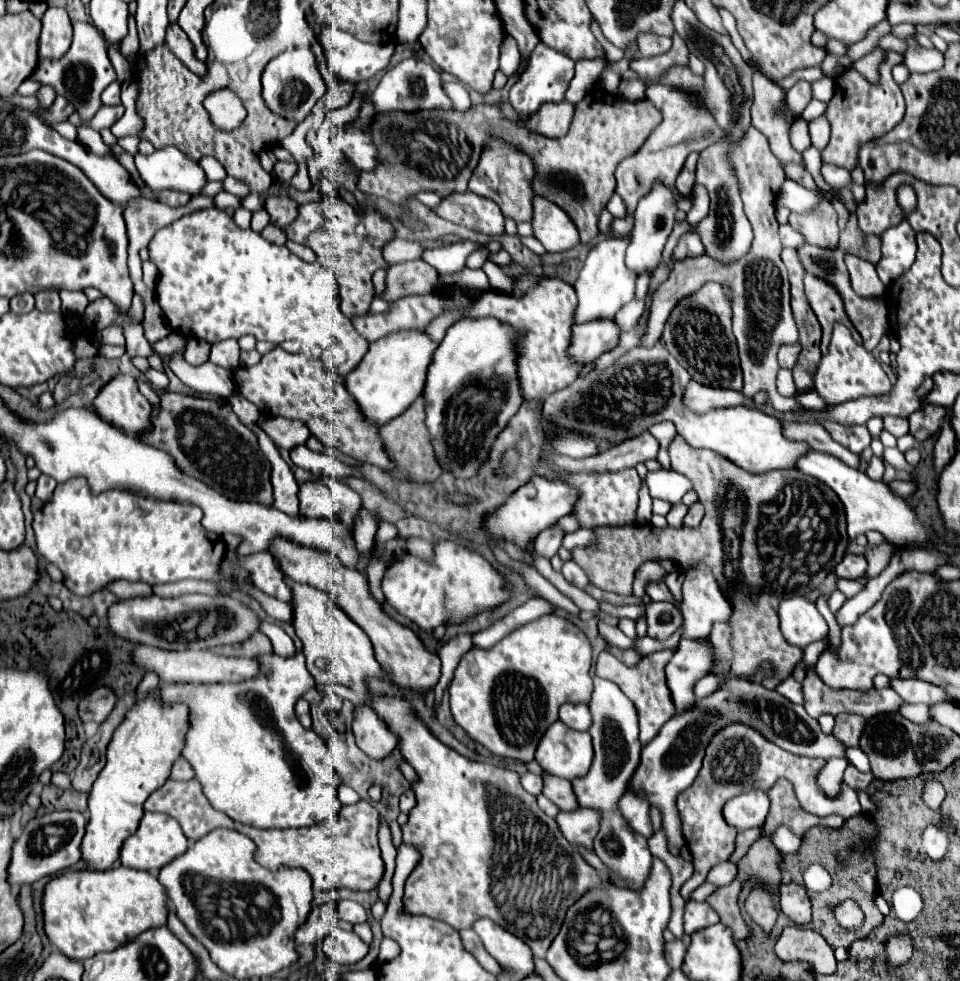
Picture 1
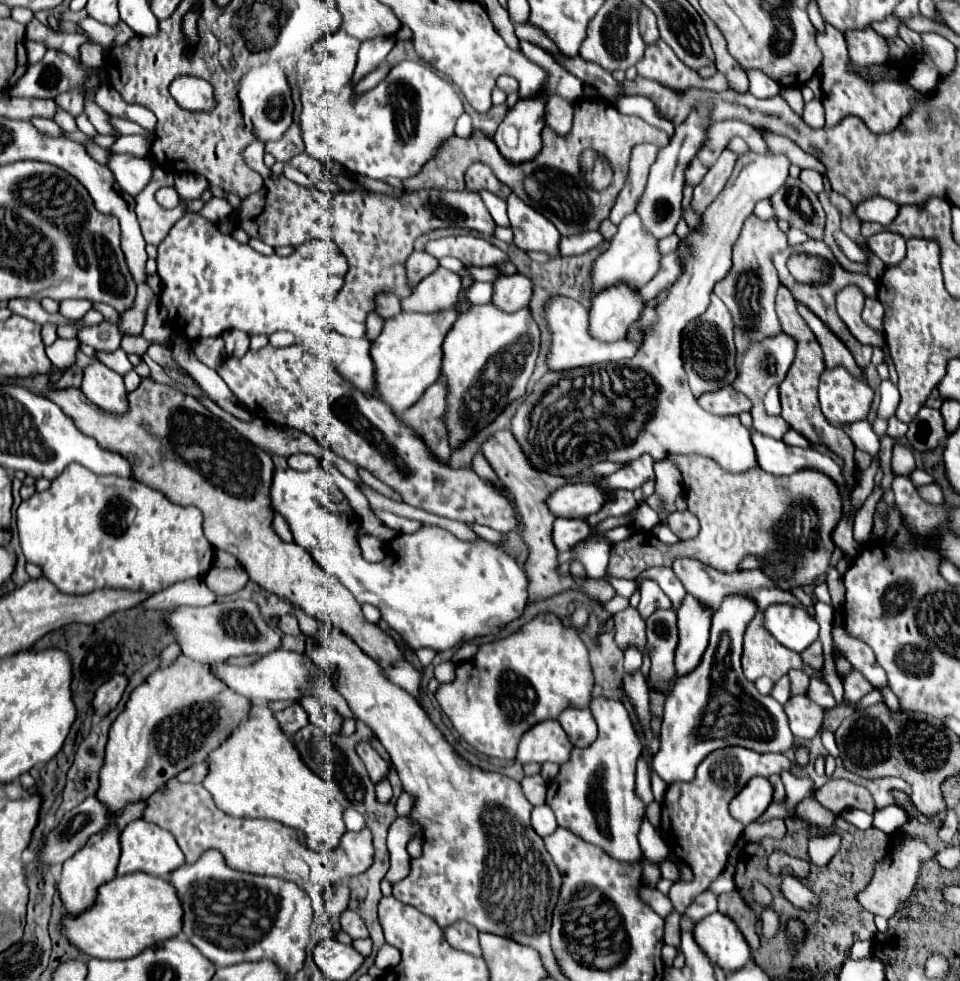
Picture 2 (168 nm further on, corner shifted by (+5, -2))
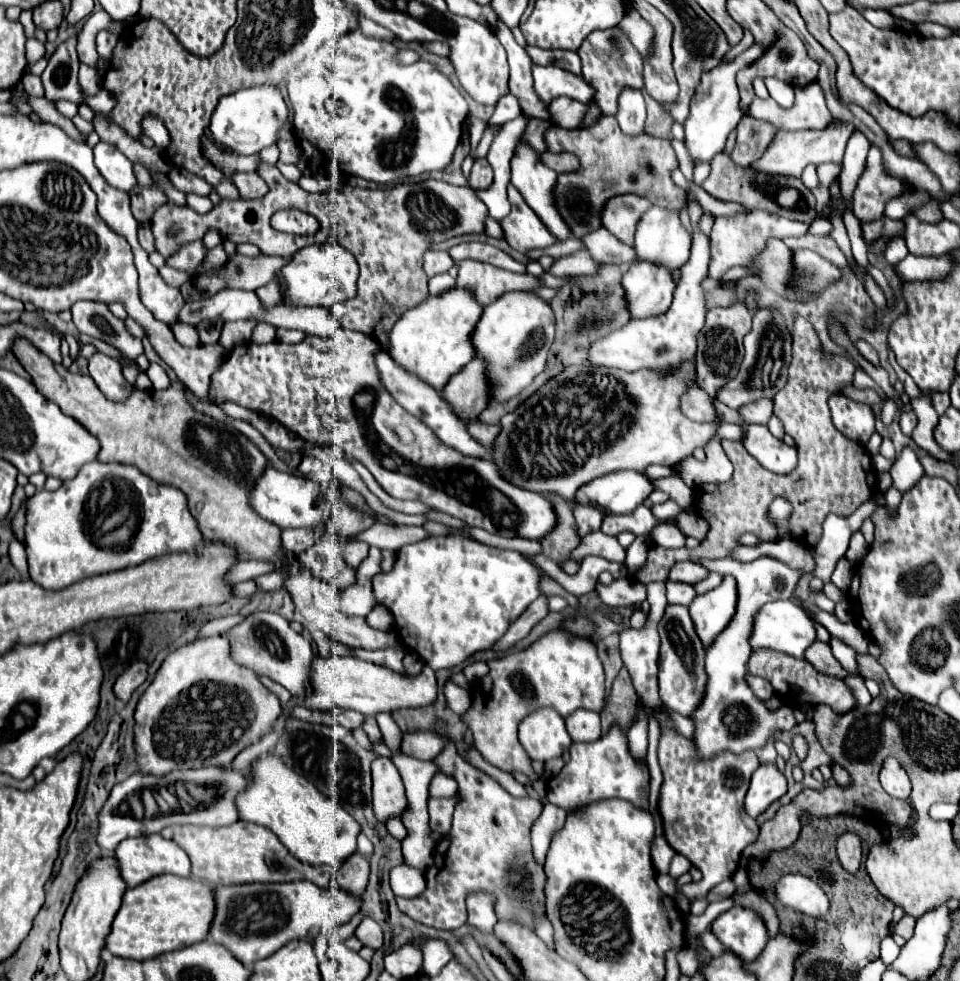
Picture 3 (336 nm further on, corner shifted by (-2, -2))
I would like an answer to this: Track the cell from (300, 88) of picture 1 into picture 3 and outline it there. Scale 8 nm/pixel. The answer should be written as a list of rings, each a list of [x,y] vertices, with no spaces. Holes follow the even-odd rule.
[[[263,84],[237,90],[221,98],[217,110],[213,112],[209,130],[215,140],[237,150],[239,154],[259,154],[263,148],[277,144],[279,130],[289,120],[289,108],[283,100],[281,88],[277,84]]]

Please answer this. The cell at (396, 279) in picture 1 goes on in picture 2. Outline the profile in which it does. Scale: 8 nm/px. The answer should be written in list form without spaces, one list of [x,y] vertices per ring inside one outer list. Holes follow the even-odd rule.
[[[412,252],[410,258],[406,260],[406,274],[410,286],[416,286],[418,280],[428,276],[438,268],[438,260],[426,252]]]

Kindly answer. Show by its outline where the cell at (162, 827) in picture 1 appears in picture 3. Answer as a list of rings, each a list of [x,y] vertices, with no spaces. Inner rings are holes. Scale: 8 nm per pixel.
[[[149,834],[141,838],[127,838],[121,842],[115,850],[115,856],[119,860],[121,876],[127,882],[129,888],[145,882],[147,878],[153,878],[157,874],[177,874],[177,876],[189,876],[191,874],[191,862],[185,850],[181,850],[173,840],[163,838],[161,834]]]

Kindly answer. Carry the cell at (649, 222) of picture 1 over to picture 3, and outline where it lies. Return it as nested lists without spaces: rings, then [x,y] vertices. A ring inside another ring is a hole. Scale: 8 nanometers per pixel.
[[[753,44],[749,50],[745,50],[741,56],[737,56],[733,62],[721,64],[703,74],[701,84],[697,86],[697,92],[691,100],[689,116],[683,124],[685,148],[687,148],[693,164],[711,162],[711,158],[725,148],[725,140],[727,140],[729,132],[739,124],[739,120],[743,116],[743,112],[739,110],[739,90],[735,84],[735,74],[737,74],[737,70],[741,70],[741,66],[747,66],[749,62],[757,60],[759,56],[761,56],[761,46]]]

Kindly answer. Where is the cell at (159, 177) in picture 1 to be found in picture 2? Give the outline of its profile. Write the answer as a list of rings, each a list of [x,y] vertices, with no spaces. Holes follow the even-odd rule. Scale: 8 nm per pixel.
[[[110,150],[106,166],[114,174],[114,182],[120,190],[130,196],[136,196],[152,178],[152,164],[132,154],[116,154]]]

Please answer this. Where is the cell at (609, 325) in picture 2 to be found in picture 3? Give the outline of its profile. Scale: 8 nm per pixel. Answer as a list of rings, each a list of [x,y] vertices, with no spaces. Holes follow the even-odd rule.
[[[649,262],[631,264],[621,278],[621,286],[631,320],[663,314],[669,308],[675,290],[671,272]]]

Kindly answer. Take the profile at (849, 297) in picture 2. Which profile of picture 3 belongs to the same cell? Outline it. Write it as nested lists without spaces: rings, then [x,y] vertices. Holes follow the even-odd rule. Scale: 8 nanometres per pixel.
[[[859,338],[857,340],[857,348],[861,350],[861,354],[869,360],[869,362],[873,362],[873,364],[879,364],[879,356],[877,356],[877,350],[869,344],[869,342],[865,342],[863,338]]]

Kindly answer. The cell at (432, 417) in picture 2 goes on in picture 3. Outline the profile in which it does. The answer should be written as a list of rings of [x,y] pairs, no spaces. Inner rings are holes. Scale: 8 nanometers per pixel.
[[[475,358],[461,372],[451,376],[447,386],[441,390],[441,396],[447,400],[453,414],[457,414],[457,418],[467,426],[487,408],[487,392],[483,362]]]

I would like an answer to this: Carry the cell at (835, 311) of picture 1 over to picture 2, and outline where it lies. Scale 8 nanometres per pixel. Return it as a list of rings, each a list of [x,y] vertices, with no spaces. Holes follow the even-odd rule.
[[[796,304],[800,316],[806,320],[808,328],[814,332],[816,340],[820,342],[822,350],[824,350],[824,360],[826,360],[826,368],[834,368],[834,366],[846,366],[846,370],[850,370],[850,374],[854,374],[854,378],[862,376],[862,370],[856,366],[850,350],[842,344],[842,340],[838,340],[822,320],[818,320],[810,310],[806,310],[804,304]]]

